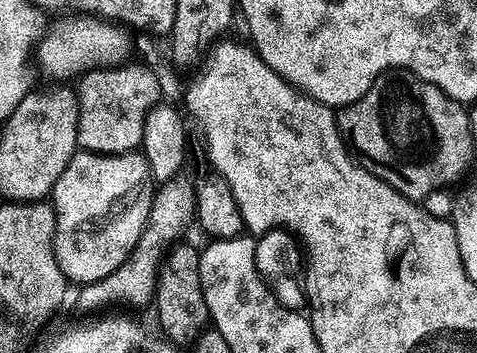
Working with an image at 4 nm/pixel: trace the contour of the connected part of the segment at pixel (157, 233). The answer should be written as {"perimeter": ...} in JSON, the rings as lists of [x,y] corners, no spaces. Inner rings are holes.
{"perimeter":[[[173,180],[164,183],[155,191],[155,199],[149,212],[149,220],[143,226],[141,240],[133,248],[133,252],[108,278],[86,283],[79,294],[79,306],[83,310],[99,310],[102,306],[113,308],[117,302],[125,302],[129,306],[152,305],[155,296],[155,281],[159,279],[159,265],[163,263],[163,255],[172,244],[187,230],[187,225],[195,222],[195,188],[189,181]]]}

